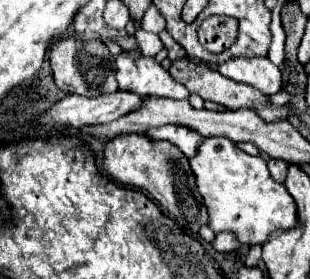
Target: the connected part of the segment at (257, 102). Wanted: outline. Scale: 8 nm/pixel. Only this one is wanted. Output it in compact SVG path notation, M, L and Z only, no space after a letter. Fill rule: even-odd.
M177 59L171 63L169 67L169 75L183 83L191 93L197 93L199 97L203 97L205 101L213 101L213 103L219 103L227 109L257 109L257 115L263 117L263 121L281 121L281 119L287 119L287 113L289 113L289 107L275 107L267 95L263 93L257 93L257 89L253 89L251 85L241 85L241 83L235 83L227 77L223 77L219 71L215 69L209 69L205 65L199 65L199 63L193 63L189 59Z

